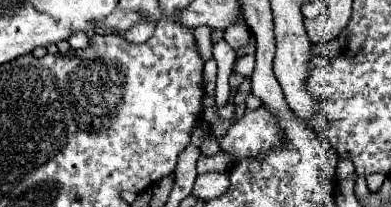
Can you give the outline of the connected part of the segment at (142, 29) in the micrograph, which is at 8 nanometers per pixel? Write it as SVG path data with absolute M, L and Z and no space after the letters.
M136 23L136 27L132 27L132 31L124 33L122 37L128 41L128 43L134 43L134 45L140 45L140 43L146 43L150 39L154 31L154 23Z

